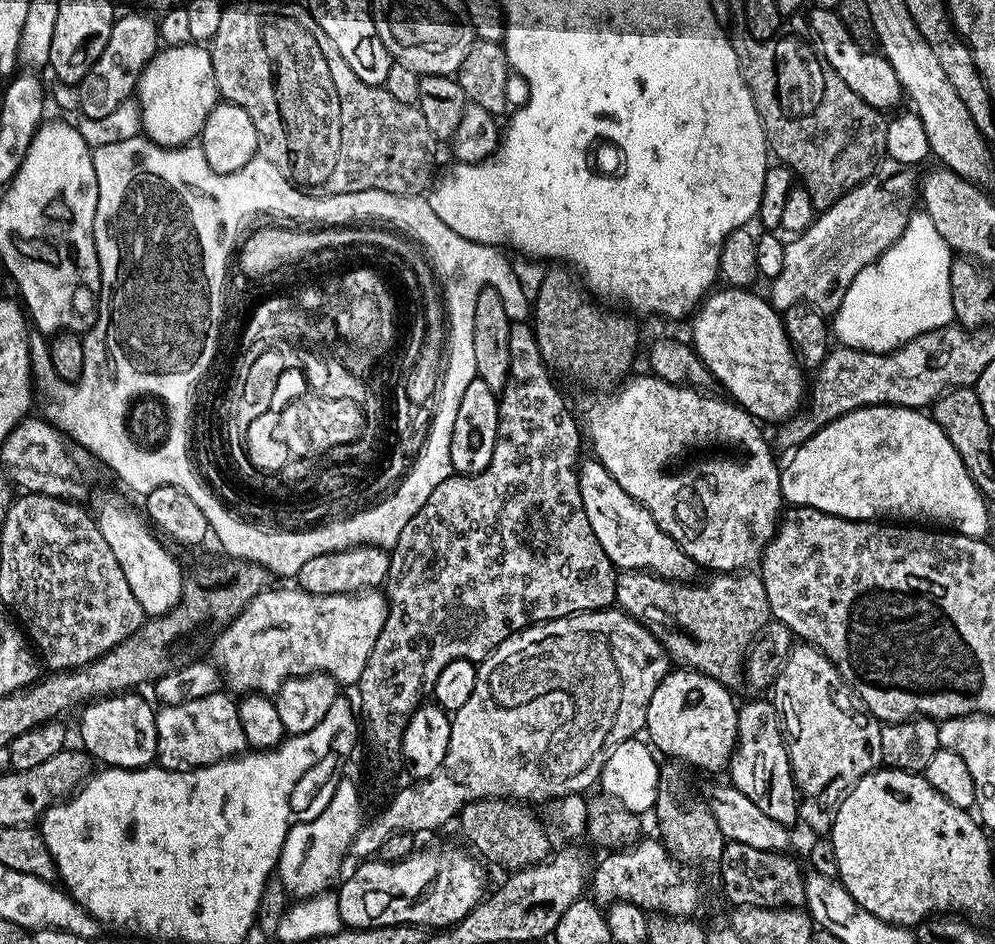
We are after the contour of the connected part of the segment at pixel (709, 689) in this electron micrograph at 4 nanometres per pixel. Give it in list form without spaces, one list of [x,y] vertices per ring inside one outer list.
[[[691,670],[670,671],[654,690],[646,710],[645,729],[651,747],[693,769],[705,768],[708,772],[727,769],[738,734],[738,704],[732,701],[732,696],[729,689],[706,674]]]

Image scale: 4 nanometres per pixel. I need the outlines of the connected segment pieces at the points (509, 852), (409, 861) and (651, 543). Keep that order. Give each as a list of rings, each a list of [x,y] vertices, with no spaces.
[[[484,797],[471,800],[458,813],[460,828],[472,849],[485,863],[506,868],[508,872],[520,871],[530,865],[540,864],[551,857],[550,840],[541,822],[527,809],[527,805],[501,797]]]
[[[420,848],[402,861],[368,858],[357,863],[357,868],[349,874],[340,892],[335,893],[341,925],[381,928],[391,924],[418,924],[426,928],[447,928],[450,924],[457,924],[485,895],[481,861],[475,855],[469,855],[456,848]]]
[[[595,458],[581,459],[578,464],[580,474],[580,497],[586,517],[595,537],[602,544],[610,562],[620,570],[639,570],[664,576],[668,580],[691,581],[698,566],[685,552],[654,522],[654,518],[638,503]]]

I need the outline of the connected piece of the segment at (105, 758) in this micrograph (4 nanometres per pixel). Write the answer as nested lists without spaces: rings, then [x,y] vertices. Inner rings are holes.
[[[129,690],[119,694],[108,694],[103,698],[93,699],[84,707],[80,716],[80,740],[83,751],[92,757],[93,761],[109,768],[147,768],[157,763],[156,751],[158,750],[158,730],[156,729],[157,709],[152,708],[153,701],[147,700],[136,690]]]

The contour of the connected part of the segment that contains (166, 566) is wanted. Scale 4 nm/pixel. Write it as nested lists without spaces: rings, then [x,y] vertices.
[[[100,492],[93,498],[90,508],[98,530],[102,530],[102,538],[106,538],[110,550],[114,550],[114,558],[118,558],[118,566],[122,566],[122,574],[126,574],[126,582],[130,582],[130,590],[134,590],[134,598],[138,598],[138,606],[142,606],[145,617],[169,612],[184,592],[186,572],[168,553],[167,546],[163,544],[165,541],[153,531],[141,513],[136,513],[120,496]]]

